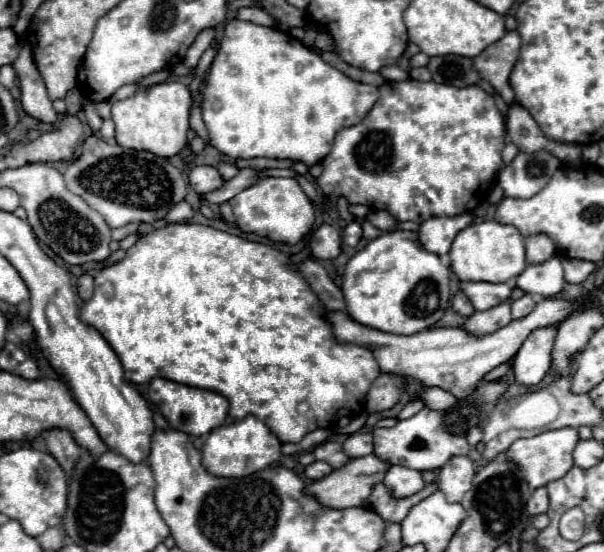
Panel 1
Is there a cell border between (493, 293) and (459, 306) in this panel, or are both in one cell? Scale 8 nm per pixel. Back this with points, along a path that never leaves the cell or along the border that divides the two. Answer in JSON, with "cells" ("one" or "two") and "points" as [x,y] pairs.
{"cells":"two","points":[[458,288],[463,290],[463,292],[467,295],[467,298],[471,301],[471,304],[473,305],[473,308],[476,311]]}

